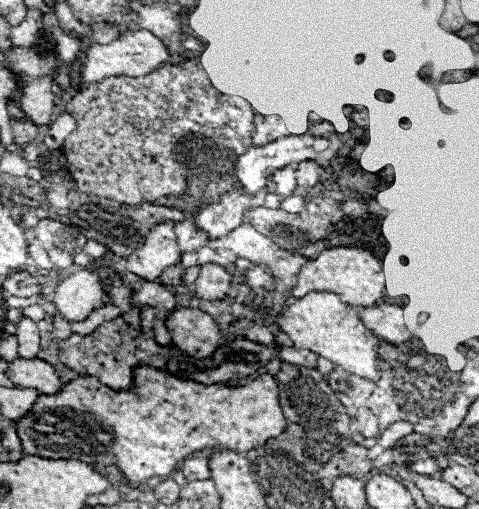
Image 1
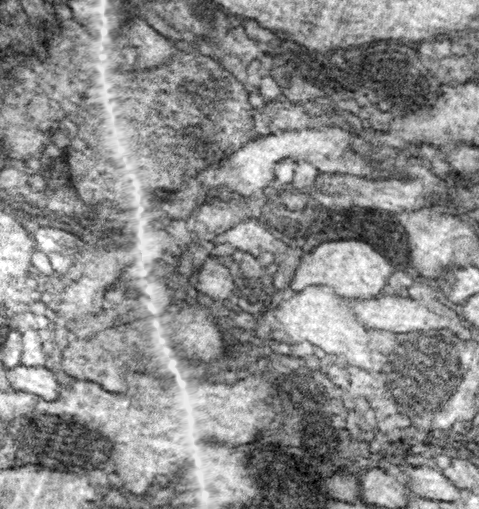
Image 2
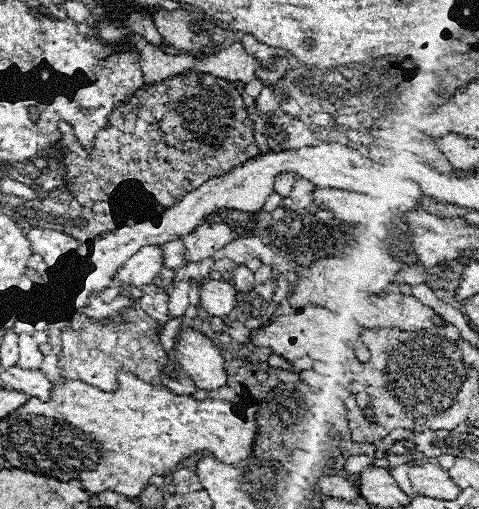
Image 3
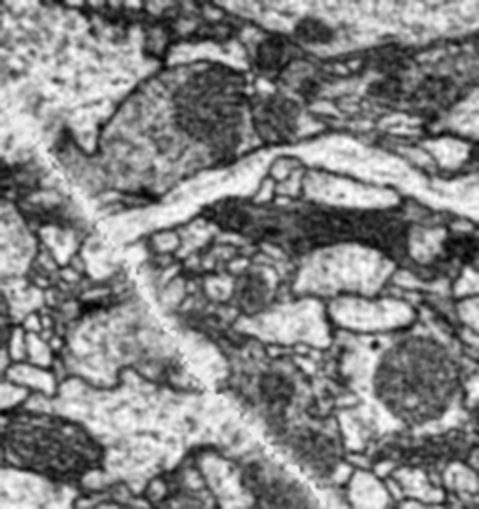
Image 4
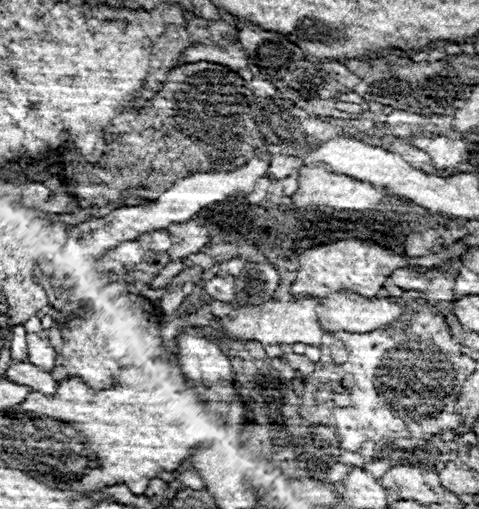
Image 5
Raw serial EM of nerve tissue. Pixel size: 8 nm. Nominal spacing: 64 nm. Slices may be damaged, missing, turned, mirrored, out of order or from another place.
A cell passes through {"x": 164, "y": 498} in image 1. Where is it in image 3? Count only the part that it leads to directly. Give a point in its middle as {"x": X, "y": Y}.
{"x": 151, "y": 497}

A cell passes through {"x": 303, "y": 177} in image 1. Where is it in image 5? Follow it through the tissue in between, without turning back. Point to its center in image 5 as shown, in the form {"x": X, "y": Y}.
{"x": 286, "y": 187}

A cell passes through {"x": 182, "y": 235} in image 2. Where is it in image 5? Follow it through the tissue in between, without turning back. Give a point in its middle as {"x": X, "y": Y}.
{"x": 161, "y": 240}

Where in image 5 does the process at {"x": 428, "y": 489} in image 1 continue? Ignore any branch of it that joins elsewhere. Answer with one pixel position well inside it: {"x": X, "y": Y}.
{"x": 407, "y": 481}

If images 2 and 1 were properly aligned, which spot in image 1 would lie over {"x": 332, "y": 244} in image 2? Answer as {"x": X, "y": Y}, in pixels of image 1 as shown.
{"x": 334, "y": 251}

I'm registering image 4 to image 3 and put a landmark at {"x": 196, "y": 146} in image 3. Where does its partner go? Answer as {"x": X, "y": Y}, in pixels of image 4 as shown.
{"x": 195, "y": 133}

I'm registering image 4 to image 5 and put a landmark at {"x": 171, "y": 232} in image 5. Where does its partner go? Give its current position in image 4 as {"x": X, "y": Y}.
{"x": 173, "y": 232}

